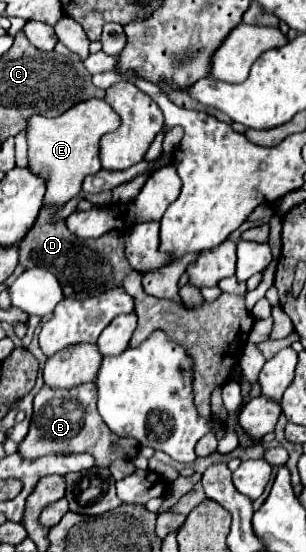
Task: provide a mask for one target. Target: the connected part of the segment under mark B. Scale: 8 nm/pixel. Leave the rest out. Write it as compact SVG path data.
M88 382L88 384L74 386L72 390L70 388L68 390L66 388L50 388L44 384L42 390L34 398L34 416L32 416L30 432L20 442L18 452L24 454L24 458L40 458L44 454L82 454L82 452L88 452L96 458L96 466L108 466L116 458L124 458L124 460L136 458L138 448L140 448L140 444L134 438L116 436L108 430L108 426L104 424L104 420L98 414L98 408L96 408L96 382Z

